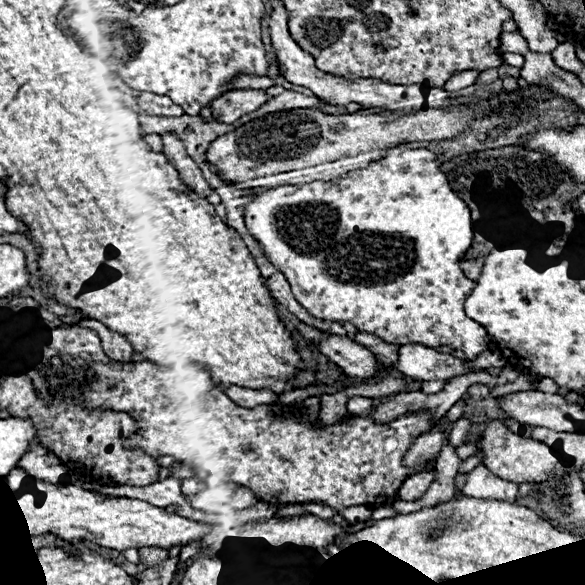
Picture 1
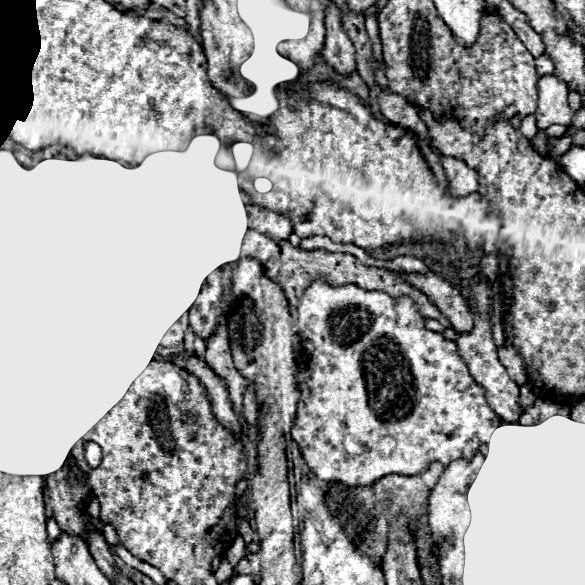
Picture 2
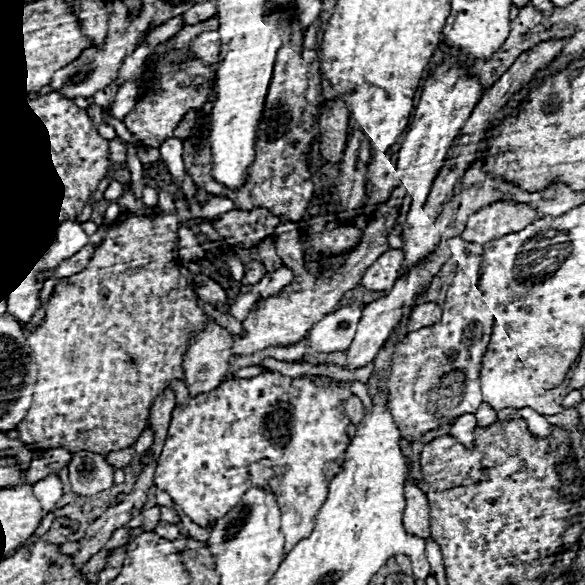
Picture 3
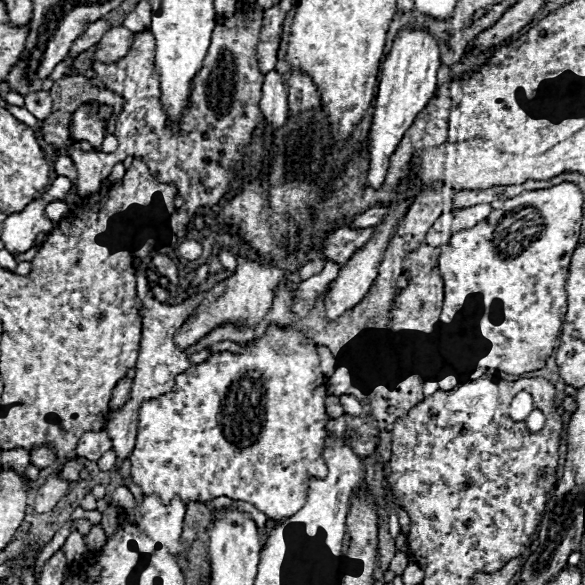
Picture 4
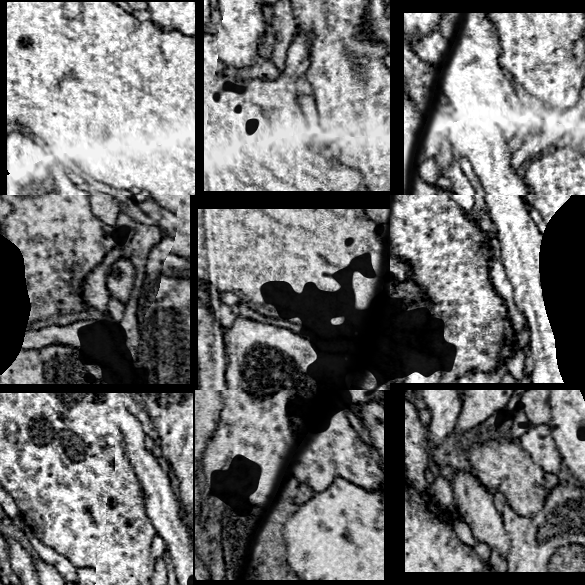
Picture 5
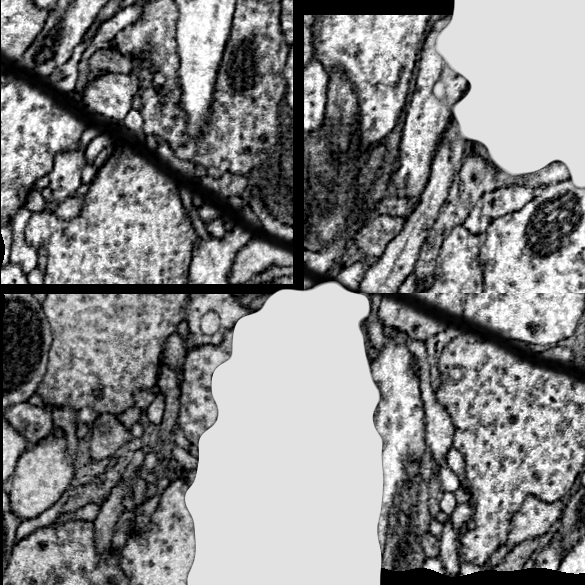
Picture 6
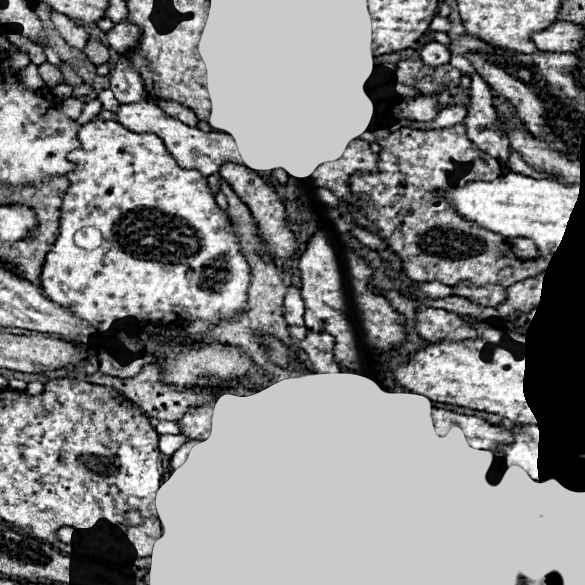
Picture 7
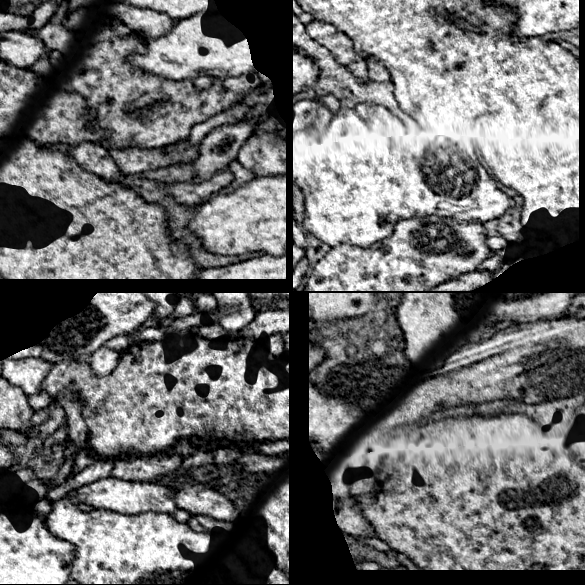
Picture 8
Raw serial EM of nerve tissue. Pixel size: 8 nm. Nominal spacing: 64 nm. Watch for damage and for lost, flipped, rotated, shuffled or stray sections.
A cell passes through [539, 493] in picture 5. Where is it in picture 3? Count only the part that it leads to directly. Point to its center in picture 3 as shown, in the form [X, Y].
[15, 514]

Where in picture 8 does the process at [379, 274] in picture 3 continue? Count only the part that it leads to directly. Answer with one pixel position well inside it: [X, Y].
[342, 49]

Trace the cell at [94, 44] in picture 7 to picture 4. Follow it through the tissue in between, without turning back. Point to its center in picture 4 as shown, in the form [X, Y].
[71, 470]

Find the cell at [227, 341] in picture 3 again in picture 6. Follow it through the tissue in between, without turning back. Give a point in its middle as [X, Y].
[209, 273]

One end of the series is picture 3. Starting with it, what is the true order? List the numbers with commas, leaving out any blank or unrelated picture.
3, 6, 4, 7, 2, 8, 1, 5

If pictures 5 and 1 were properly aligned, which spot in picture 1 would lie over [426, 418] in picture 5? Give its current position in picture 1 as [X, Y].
[433, 387]

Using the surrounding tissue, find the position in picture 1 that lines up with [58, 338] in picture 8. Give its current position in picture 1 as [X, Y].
[454, 518]

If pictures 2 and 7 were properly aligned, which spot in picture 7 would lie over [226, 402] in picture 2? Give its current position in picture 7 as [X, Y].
[126, 399]

